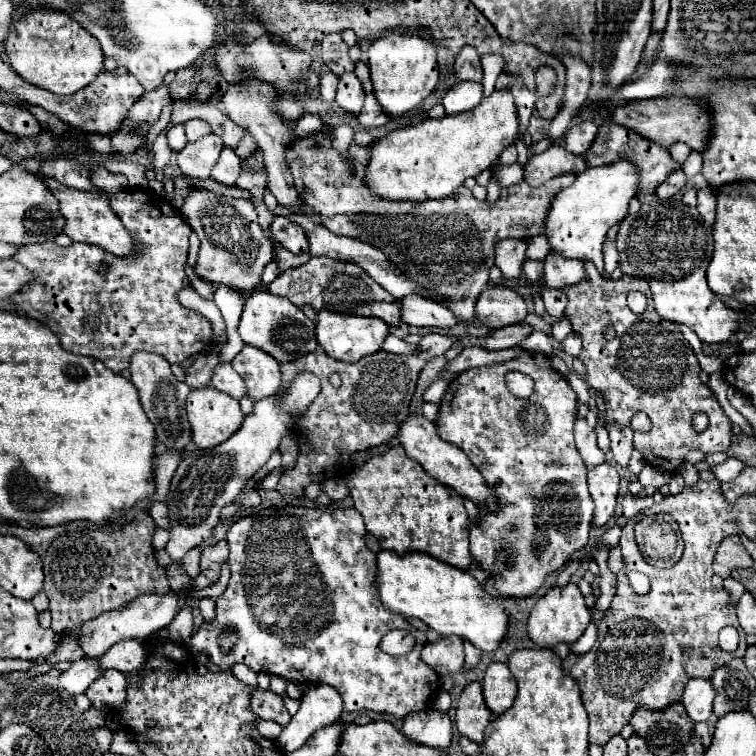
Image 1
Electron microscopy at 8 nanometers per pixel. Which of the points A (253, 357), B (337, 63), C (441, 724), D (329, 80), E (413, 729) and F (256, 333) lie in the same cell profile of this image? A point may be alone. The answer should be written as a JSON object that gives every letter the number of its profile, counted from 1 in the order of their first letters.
{"A":1,"B":2,"C":3,"D":4,"E":3,"F":5}

